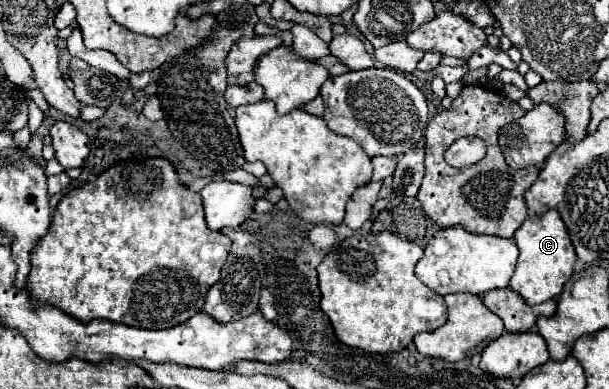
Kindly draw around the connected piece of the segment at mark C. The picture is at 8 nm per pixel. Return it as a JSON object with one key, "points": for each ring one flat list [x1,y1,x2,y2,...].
{"points":[[555,209,543,213,543,215,531,215,523,221,521,229,515,231,515,243,519,247,519,259,515,273,511,277,511,289,517,291,527,305,537,305,547,299,555,299,567,279,573,275,573,265,577,259,577,253,571,245,569,233,565,223,561,221,559,213]]}

